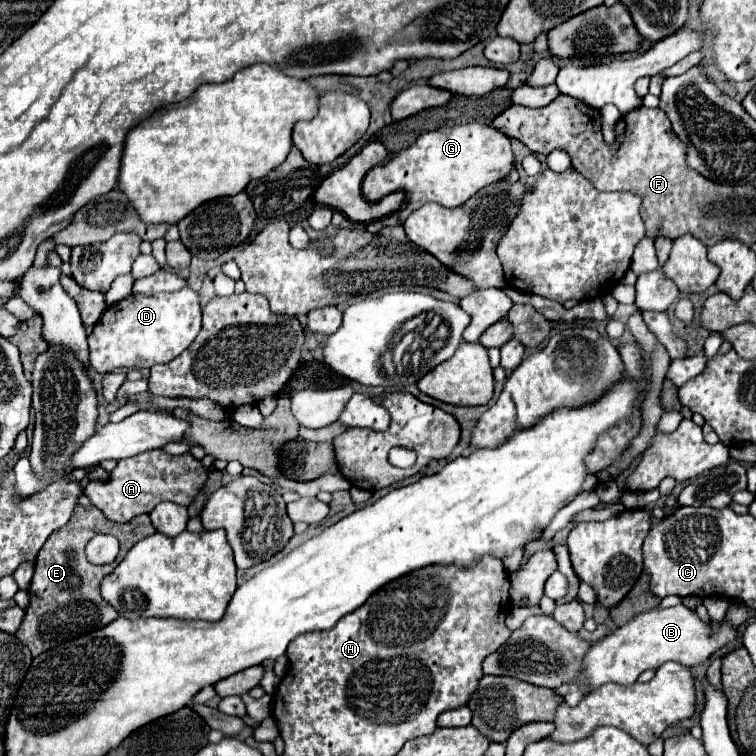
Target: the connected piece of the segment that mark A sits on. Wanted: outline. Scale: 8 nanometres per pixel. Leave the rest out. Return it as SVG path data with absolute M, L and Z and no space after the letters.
M148 450L138 456L130 456L126 460L118 460L118 466L110 472L108 482L88 482L84 494L90 502L106 514L112 522L128 522L138 514L150 514L160 502L176 502L188 506L198 490L204 486L208 470L200 466L192 454L170 456L162 450Z

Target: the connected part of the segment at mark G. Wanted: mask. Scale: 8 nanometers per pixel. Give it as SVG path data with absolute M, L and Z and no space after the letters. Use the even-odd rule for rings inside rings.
M470 122L454 128L442 126L438 130L424 132L418 136L414 144L394 154L388 164L374 166L366 174L362 182L362 194L366 196L366 200L380 200L398 190L402 190L408 198L400 210L380 220L368 222L366 230L376 234L384 226L398 226L426 202L438 202L446 208L462 206L480 188L508 176L512 166L514 166L514 154L510 148L510 140L508 136L500 134L500 130L496 130L494 126Z

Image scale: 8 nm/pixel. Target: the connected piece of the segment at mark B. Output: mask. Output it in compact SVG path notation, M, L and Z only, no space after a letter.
M678 604L672 608L654 608L650 612L642 612L634 616L630 622L626 622L620 628L614 628L608 632L602 640L594 642L590 650L582 658L582 666L578 676L556 688L556 692L564 698L566 704L576 706L588 692L594 688L614 682L620 686L630 686L638 680L638 676L652 668L656 670L668 660L674 660L684 666L694 666L698 662L704 662L710 658L720 646L734 640L736 630L728 622L712 622L704 624L694 610L688 610L686 606Z

